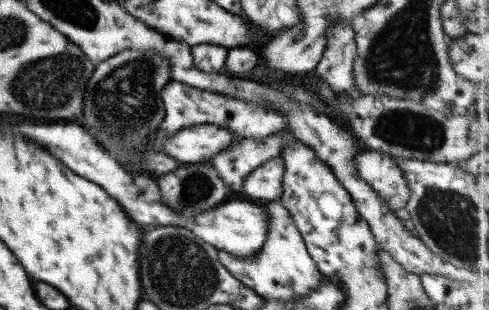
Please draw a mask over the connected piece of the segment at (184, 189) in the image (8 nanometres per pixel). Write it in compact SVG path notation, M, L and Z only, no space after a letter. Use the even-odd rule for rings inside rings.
M207 161L183 164L178 169L164 174L163 178L157 178L156 181L159 191L161 191L161 197L163 197L163 203L185 220L189 215L197 215L205 210L211 210L234 196L231 187L221 179L213 164Z

